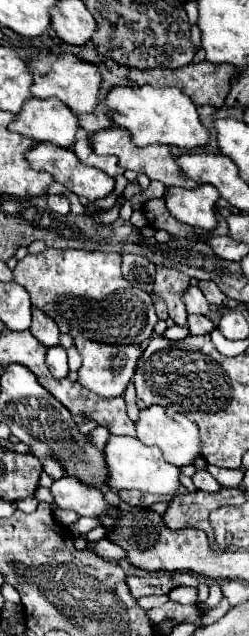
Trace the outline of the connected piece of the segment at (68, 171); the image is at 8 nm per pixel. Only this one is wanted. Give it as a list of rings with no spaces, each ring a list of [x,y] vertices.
[[[39,146],[25,156],[33,170],[43,170],[53,174],[65,188],[75,192],[77,196],[89,198],[95,202],[99,198],[107,198],[115,190],[115,180],[99,168],[85,166],[73,156],[73,150],[57,150],[57,146]]]

